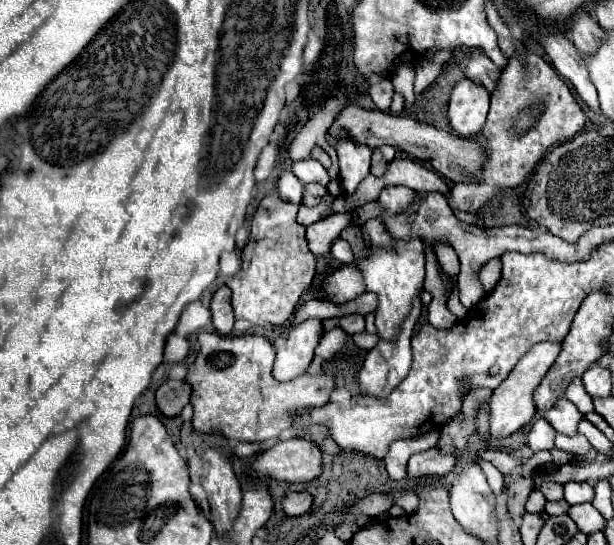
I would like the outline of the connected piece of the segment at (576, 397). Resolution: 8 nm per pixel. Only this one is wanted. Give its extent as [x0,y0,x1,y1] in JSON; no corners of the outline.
[565,378,593,414]

